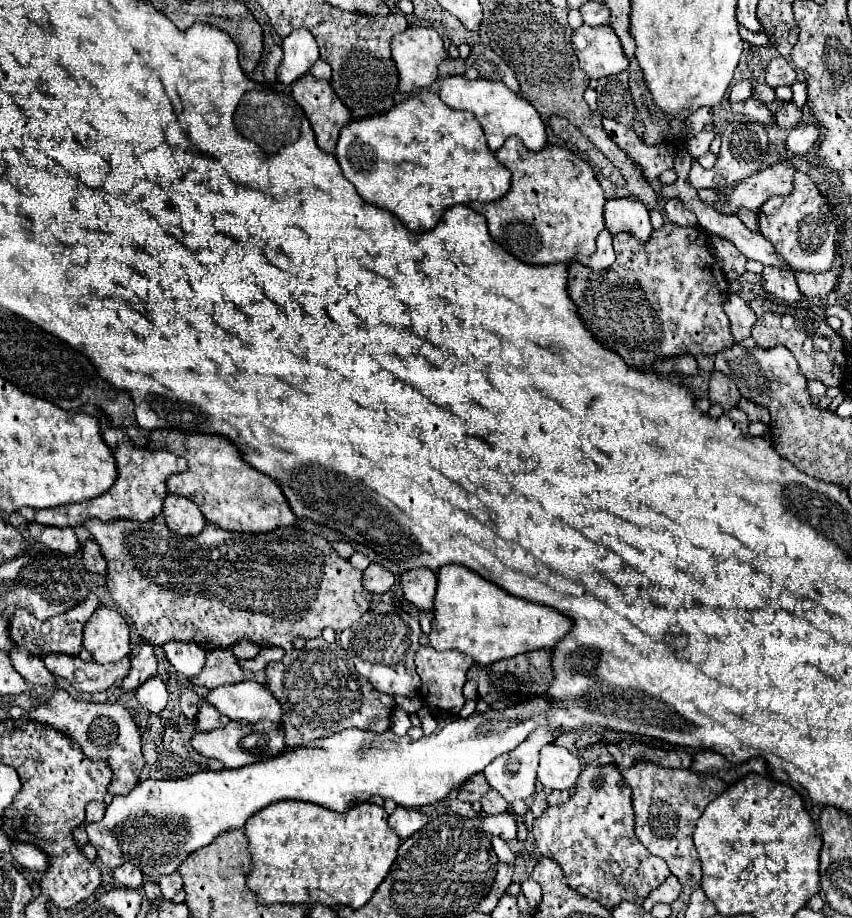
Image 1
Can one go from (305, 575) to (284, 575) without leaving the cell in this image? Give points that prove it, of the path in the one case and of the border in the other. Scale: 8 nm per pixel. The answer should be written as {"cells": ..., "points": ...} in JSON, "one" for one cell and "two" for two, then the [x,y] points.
{"cells":"one","points":[[291,578]]}

